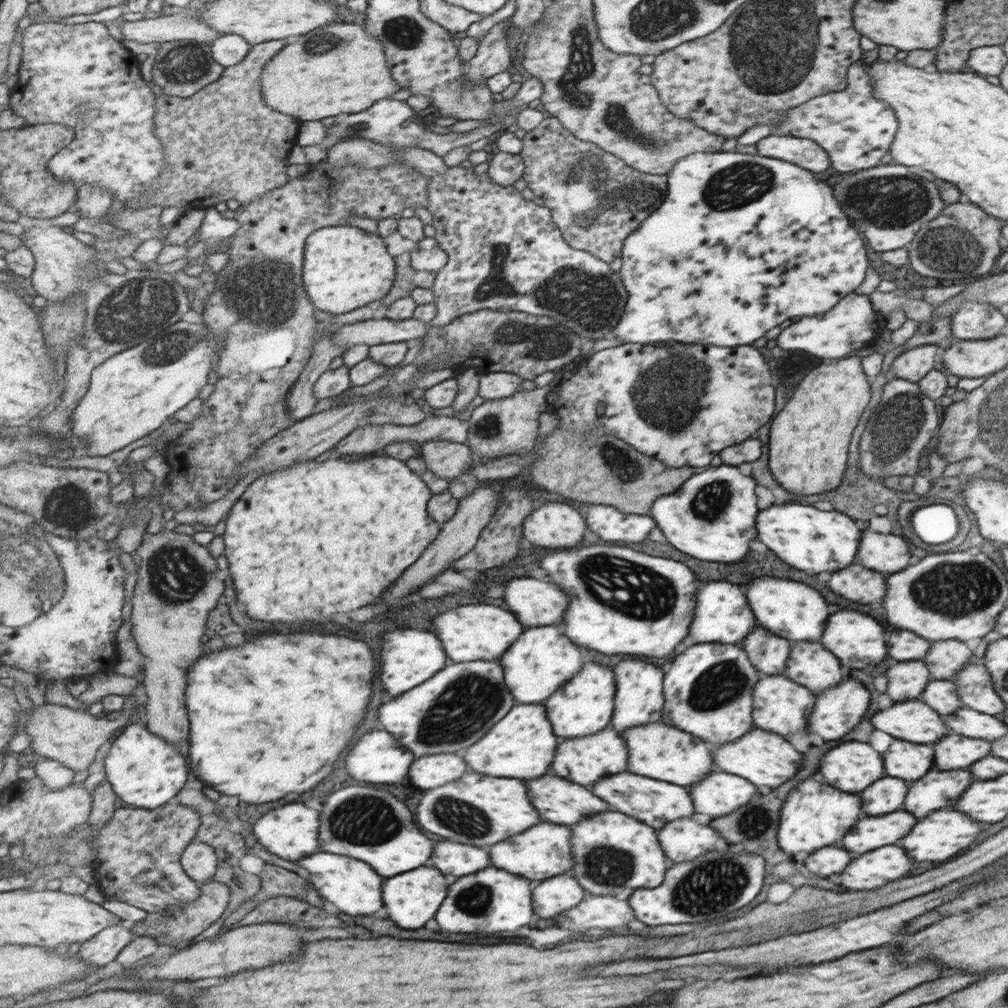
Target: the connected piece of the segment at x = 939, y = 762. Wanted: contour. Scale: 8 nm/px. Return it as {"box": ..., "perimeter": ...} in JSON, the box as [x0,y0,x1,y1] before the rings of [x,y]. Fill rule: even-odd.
{"box":[935,734,989,770],"perimeter":[[[957,734],[943,736],[935,748],[935,768],[937,770],[955,770],[967,768],[976,760],[989,754],[989,742],[963,738]]]}

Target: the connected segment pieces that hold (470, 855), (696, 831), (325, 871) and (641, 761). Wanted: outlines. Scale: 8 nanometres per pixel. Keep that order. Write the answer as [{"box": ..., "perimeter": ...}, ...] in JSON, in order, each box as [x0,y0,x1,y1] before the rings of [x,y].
[{"box":[435,842,493,878],"perimeter":[[[441,842],[435,848],[435,868],[439,868],[443,874],[453,874],[457,878],[469,876],[471,872],[479,872],[493,863],[489,848],[485,848]]]},{"box":[657,818,719,863],"perimeter":[[[693,818],[672,820],[675,824],[667,824],[657,829],[659,844],[662,844],[666,855],[673,863],[693,860],[707,850],[711,850],[719,834],[709,826],[695,824]]]},{"box":[297,852,383,916],"perimeter":[[[317,852],[303,858],[297,862],[297,865],[309,872],[309,882],[319,893],[327,896],[327,899],[341,912],[351,916],[369,916],[383,908],[383,876],[379,876],[363,860],[329,854],[329,852]]]},{"box":[623,722,713,788],"perimeter":[[[655,722],[627,728],[627,732],[623,732],[623,740],[631,744],[631,772],[639,772],[641,776],[651,776],[655,780],[671,780],[671,784],[689,788],[711,772],[713,762],[705,742],[671,725]]]}]

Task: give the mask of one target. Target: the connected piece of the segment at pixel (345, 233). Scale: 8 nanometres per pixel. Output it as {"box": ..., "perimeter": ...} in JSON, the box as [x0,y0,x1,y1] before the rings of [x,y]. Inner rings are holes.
{"box":[303,225,397,315],"perimeter":[[[341,225],[323,228],[311,235],[311,240],[306,240],[307,260],[303,270],[303,282],[307,284],[307,294],[311,296],[315,308],[332,315],[345,314],[361,306],[373,306],[371,302],[378,302],[390,293],[397,276],[396,257],[387,252],[387,244],[377,234],[351,225]]]}

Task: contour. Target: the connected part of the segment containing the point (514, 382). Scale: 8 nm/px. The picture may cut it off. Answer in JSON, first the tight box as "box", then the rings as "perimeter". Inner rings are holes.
{"box":[478,371,524,400],"perimeter":[[[515,371],[492,372],[480,378],[478,394],[485,400],[497,400],[513,396],[521,390],[524,378]]]}

